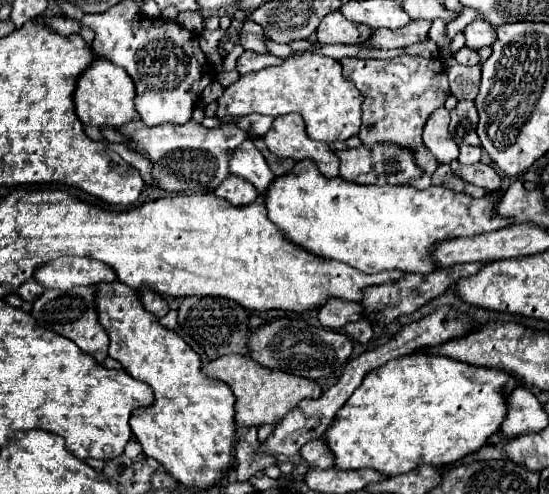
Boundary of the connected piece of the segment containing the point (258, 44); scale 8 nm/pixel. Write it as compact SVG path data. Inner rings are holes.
M245 34L245 36L241 36L241 46L245 48L245 50L251 50L251 52L257 52L257 54L267 54L269 50L267 50L267 46L265 46L265 36L261 36L261 34Z

